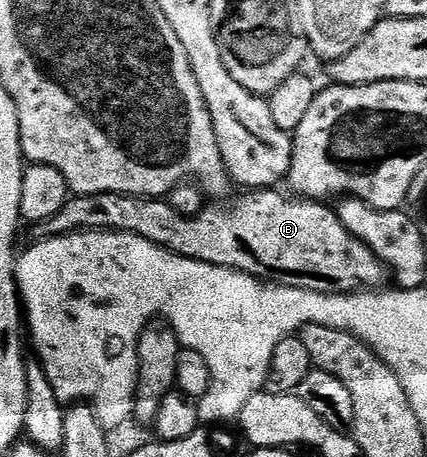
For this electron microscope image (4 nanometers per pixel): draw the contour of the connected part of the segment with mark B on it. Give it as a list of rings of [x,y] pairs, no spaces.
[[[249,190],[241,195],[245,196],[238,200],[210,203],[194,216],[179,214],[165,198],[125,196],[122,192],[74,195],[63,206],[63,210],[59,210],[59,214],[41,224],[32,225],[32,239],[45,242],[52,237],[66,236],[72,232],[130,232],[183,258],[245,272],[262,282],[285,284],[289,288],[320,292],[363,292],[377,290],[384,285],[381,283],[387,280],[385,265],[366,244],[353,238],[328,203],[304,198],[288,200],[287,197],[280,196],[277,190]]]

